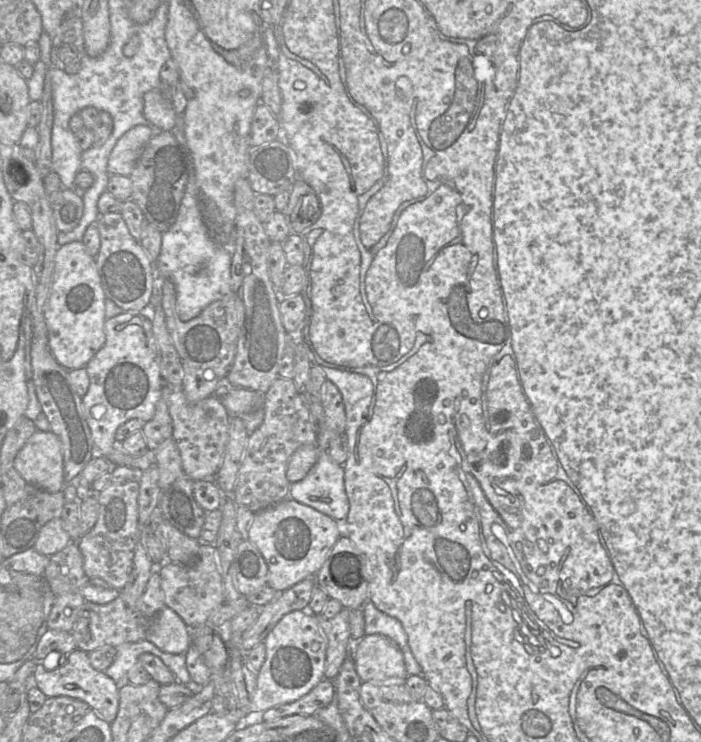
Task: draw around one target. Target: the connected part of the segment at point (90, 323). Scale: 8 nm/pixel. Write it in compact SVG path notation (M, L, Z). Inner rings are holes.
M81 241L62 245L56 252L52 285L44 305L44 318L48 329L49 348L57 362L68 370L85 368L106 341L104 324L105 301L101 278L95 257L91 256Z

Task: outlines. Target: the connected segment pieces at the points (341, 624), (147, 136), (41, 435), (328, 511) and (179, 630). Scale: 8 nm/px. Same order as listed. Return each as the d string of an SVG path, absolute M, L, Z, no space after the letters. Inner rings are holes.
M343 608L333 618L319 617L319 625L327 637L325 658L325 678L334 679L348 655L348 644L351 638L350 612Z
M144 125L136 126L125 133L109 156L109 173L129 177L142 149L153 136L152 128Z
M36 431L18 452L14 467L30 484L56 493L64 482L62 444L52 431Z
M326 451L320 452L318 461L307 476L290 485L289 498L335 520L346 519L349 501L343 465L335 463Z
M168 607L155 616L146 639L161 651L173 654L185 654L192 644L189 627Z

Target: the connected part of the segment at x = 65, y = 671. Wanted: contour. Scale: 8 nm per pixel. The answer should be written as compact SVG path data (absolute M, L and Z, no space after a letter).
M79 649L72 651L63 665L59 668L49 670L36 662L33 673L33 685L40 689L48 698L67 696L86 702L90 708L108 723L113 722L119 709L119 688L123 683L117 683L107 676L103 671L96 670L90 663L88 653Z

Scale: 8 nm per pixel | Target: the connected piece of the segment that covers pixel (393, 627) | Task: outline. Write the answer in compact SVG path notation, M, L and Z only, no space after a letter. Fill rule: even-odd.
M369 602L363 606L366 635L383 635L391 639L403 653L408 675L423 676L422 670L415 660L407 641L402 624L394 617L385 614Z

